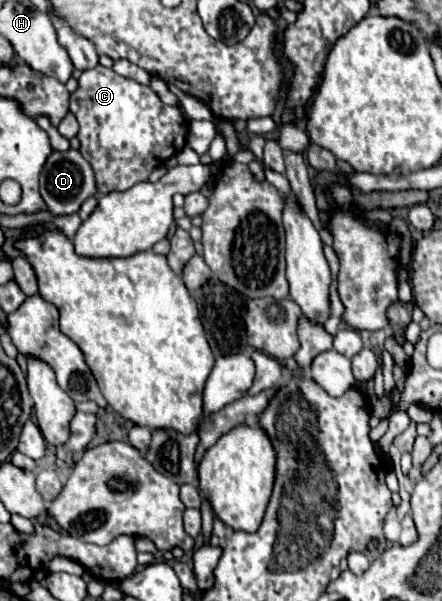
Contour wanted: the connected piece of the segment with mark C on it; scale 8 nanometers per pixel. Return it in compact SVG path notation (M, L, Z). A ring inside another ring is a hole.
M100 64L96 68L84 70L82 76L78 78L78 90L70 96L70 112L76 116L80 124L78 132L80 154L90 162L96 174L96 188L98 188L96 196L122 192L138 182L146 182L154 168L162 166L168 158L178 154L186 144L188 126L178 106L162 104L150 86L120 76L112 68L104 68Z

